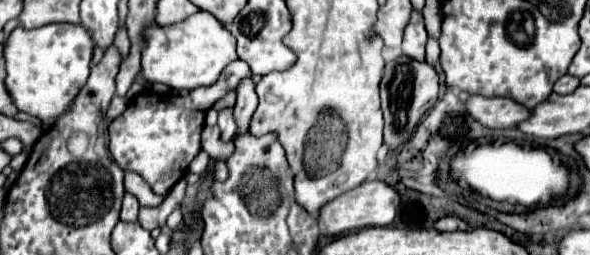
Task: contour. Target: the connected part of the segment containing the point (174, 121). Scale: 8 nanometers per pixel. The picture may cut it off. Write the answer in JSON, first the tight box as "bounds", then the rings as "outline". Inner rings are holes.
{"bounds":[110,59,250,195],"outline":[[[238,59],[222,71],[222,77],[212,87],[202,87],[202,93],[196,93],[196,97],[160,96],[151,91],[136,95],[128,109],[110,123],[110,153],[118,167],[138,173],[156,195],[166,195],[186,175],[190,161],[202,151],[200,135],[208,109],[230,91],[236,91],[246,77],[250,77],[250,69]]]}

